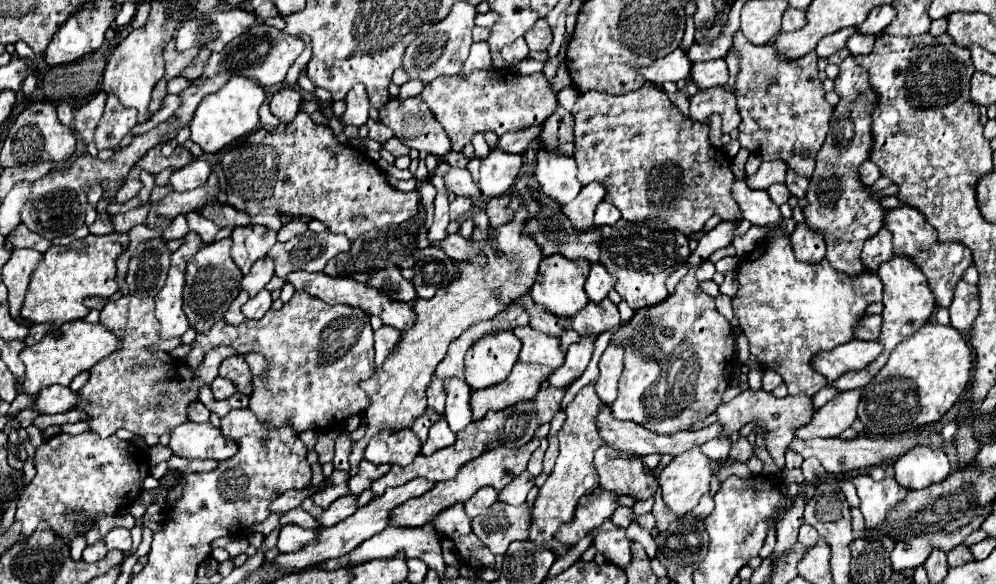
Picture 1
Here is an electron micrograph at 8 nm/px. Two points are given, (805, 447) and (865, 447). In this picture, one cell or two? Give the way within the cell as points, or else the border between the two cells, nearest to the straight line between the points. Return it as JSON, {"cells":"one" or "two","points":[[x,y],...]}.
{"cells":"one","points":[[835,447]]}

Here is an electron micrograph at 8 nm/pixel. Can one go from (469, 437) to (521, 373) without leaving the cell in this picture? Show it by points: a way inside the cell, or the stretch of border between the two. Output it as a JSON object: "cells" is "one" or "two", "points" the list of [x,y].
{"cells":"two","points":[[473,421],[481,420],[489,411],[505,410],[510,406],[515,406],[516,404],[519,404],[520,402],[531,401]]}

